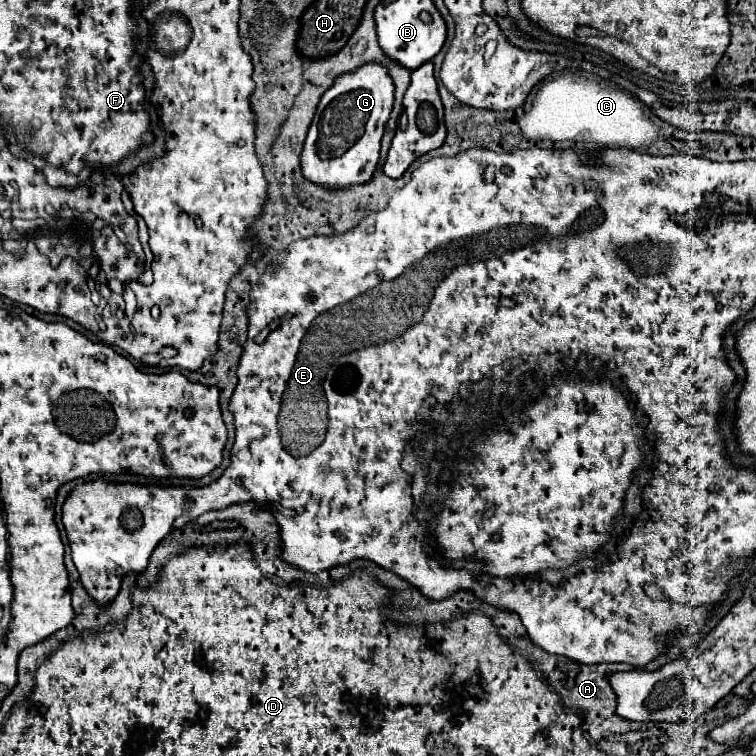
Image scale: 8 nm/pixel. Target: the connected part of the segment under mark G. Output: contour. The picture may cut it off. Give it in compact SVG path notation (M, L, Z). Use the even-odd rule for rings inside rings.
M366 62L364 66L352 70L352 74L342 74L336 78L336 82L322 94L310 124L300 156L302 174L310 182L330 188L368 182L378 164L380 138L390 118L392 104L394 82L388 68L380 66L378 62Z

